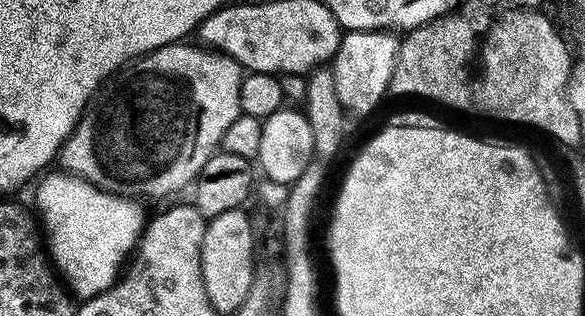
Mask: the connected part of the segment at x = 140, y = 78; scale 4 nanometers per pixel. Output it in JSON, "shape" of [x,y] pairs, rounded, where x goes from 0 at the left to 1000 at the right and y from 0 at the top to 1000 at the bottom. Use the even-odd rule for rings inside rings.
{"shape":[[[299,136],[282,142],[258,168],[248,168],[243,180],[231,180],[227,193],[209,209],[191,247],[195,282],[183,278],[140,361],[140,373],[130,389],[123,427],[106,456],[103,487],[104,532],[115,547],[125,547],[128,560],[142,560],[150,579],[164,595],[174,598],[179,611],[198,611],[205,623],[224,630],[244,630],[243,623],[291,623],[304,611],[311,595],[323,589],[337,563],[338,544],[356,516],[356,503],[374,468],[379,430],[414,358],[410,339],[410,275],[417,222],[414,203],[400,180],[390,180],[383,168],[364,161],[344,139],[318,142],[325,136]]]}

